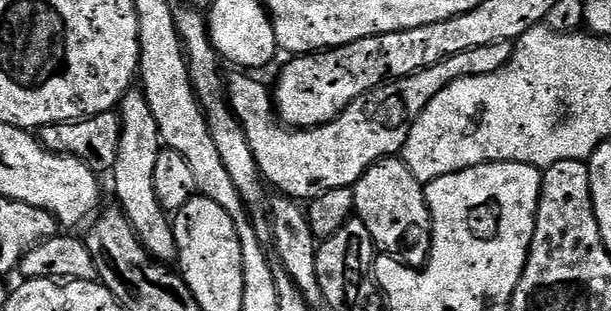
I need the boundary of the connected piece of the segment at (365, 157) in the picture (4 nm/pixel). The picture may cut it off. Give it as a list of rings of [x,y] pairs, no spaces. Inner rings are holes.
[[[504,41],[503,43],[487,43],[487,47],[471,47],[471,51],[459,51],[459,55],[451,55],[447,59],[443,59],[439,63],[435,63],[435,67],[427,67],[426,69],[420,69],[415,75],[407,75],[406,77],[400,77],[398,81],[391,81],[386,84],[380,85],[377,89],[370,89],[368,93],[365,93],[359,99],[355,99],[351,103],[351,107],[347,107],[347,111],[343,111],[337,116],[331,123],[322,125],[320,129],[291,129],[281,124],[280,120],[275,116],[275,106],[273,98],[271,96],[270,86],[265,86],[263,82],[256,81],[256,76],[250,75],[245,71],[233,71],[230,72],[227,77],[227,88],[229,91],[229,105],[233,109],[233,114],[239,119],[241,129],[247,135],[247,143],[251,143],[251,151],[255,155],[255,163],[259,167],[262,178],[270,186],[273,185],[278,189],[278,194],[284,195],[289,199],[312,199],[317,197],[323,191],[331,191],[332,189],[348,189],[356,185],[357,180],[361,178],[365,172],[368,171],[371,166],[377,161],[384,161],[392,158],[394,155],[400,154],[401,148],[407,143],[407,139],[411,135],[411,127],[415,123],[415,119],[419,119],[419,115],[427,107],[427,103],[431,99],[435,99],[435,95],[439,95],[439,91],[443,91],[443,87],[447,87],[451,83],[455,83],[459,79],[464,77],[474,77],[475,75],[491,75],[491,71],[499,71],[499,67],[503,67],[511,59],[513,54],[514,42]]]

